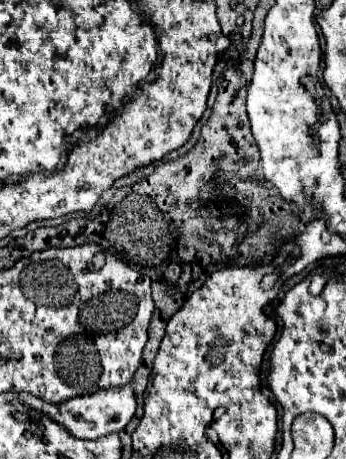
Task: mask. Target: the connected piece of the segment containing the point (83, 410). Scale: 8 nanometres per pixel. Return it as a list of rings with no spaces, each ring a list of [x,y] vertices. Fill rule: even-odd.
[[[124,384],[124,386],[110,386],[110,388],[100,388],[92,394],[86,396],[76,396],[72,400],[66,400],[62,404],[50,404],[38,396],[30,398],[32,402],[40,402],[46,408],[42,408],[44,412],[48,412],[56,422],[64,424],[66,430],[76,436],[76,438],[88,438],[88,440],[96,440],[100,436],[112,434],[112,432],[122,432],[126,428],[126,424],[130,422],[130,418],[134,416],[136,410],[136,398],[134,398],[134,388],[132,384]]]

